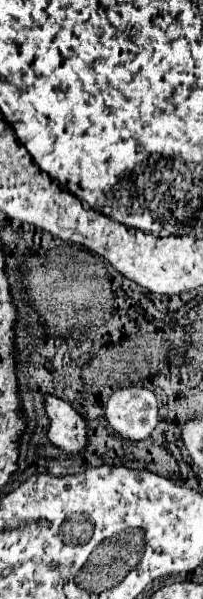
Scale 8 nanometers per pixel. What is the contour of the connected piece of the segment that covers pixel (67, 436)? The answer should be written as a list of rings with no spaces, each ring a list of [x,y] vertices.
[[[44,395],[44,409],[50,419],[48,439],[70,455],[80,453],[86,447],[86,421],[70,407],[68,401]]]

